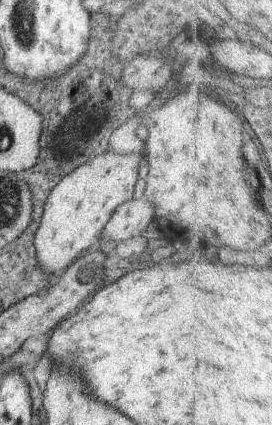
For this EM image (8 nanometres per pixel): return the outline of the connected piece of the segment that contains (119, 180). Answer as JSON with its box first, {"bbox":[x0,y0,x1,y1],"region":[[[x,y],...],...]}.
{"bbox":[34,150,143,278],"region":[[[107,150],[101,155],[95,155],[85,165],[77,167],[73,173],[65,175],[53,187],[34,238],[38,267],[43,273],[58,278],[79,256],[101,242],[101,233],[112,219],[117,207],[133,198],[135,184],[140,178],[142,159],[143,157],[137,153],[119,155]]]}

